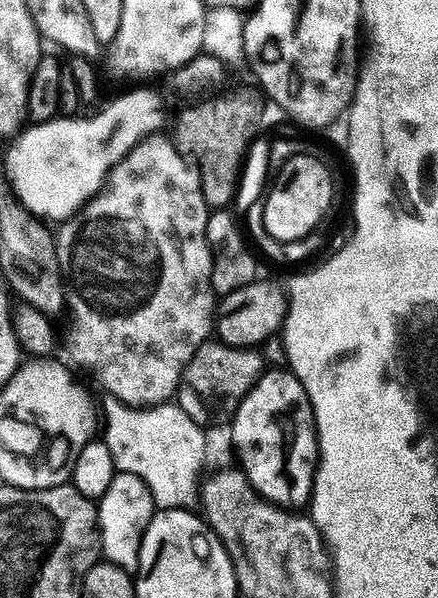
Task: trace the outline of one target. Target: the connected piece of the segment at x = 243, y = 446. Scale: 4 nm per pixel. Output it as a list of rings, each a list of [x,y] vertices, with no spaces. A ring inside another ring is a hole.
[[[273,367],[262,375],[244,399],[239,403],[231,422],[233,445],[237,448],[239,468],[245,478],[255,487],[261,497],[290,511],[308,506],[313,495],[313,479],[317,471],[319,450],[317,448],[317,426],[313,423],[313,408],[303,383],[288,368]]]

